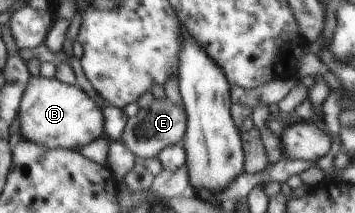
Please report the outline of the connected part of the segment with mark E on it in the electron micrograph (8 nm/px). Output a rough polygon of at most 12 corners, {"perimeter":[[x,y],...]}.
{"perimeter":[[154,99],[128,117],[120,142],[140,160],[181,144],[185,108]]}

